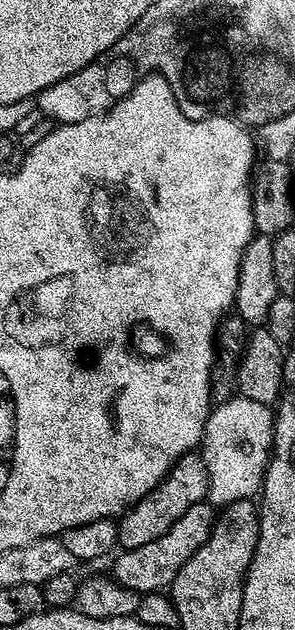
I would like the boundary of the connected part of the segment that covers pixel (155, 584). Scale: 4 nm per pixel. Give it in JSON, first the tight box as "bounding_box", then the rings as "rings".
{"bounding_box":[109,503,216,594],"rings":[[[210,503],[189,506],[189,510],[185,510],[185,514],[181,514],[181,518],[177,518],[177,522],[173,522],[165,534],[161,534],[161,538],[153,538],[153,542],[145,542],[145,546],[140,548],[120,551],[114,557],[115,565],[109,569],[110,575],[121,587],[140,594],[170,589],[181,566],[185,566],[185,562],[189,562],[189,558],[193,558],[193,554],[197,554],[205,542],[209,542],[216,519],[216,509]]]}

